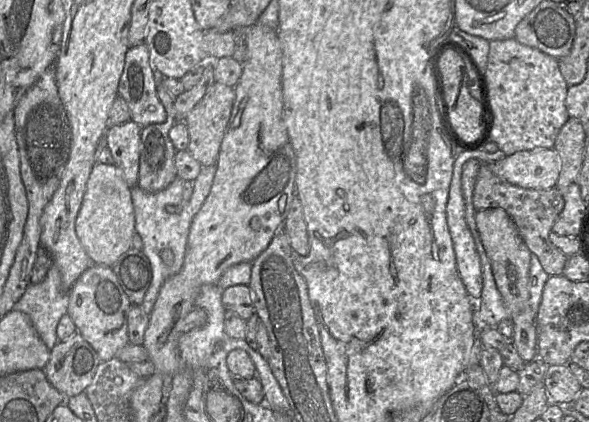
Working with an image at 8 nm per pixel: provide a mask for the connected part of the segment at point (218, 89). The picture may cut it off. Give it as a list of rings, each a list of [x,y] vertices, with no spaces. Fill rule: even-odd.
[[[214,82],[202,99],[195,105],[185,118],[189,132],[188,151],[202,166],[216,164],[221,143],[235,102],[235,89],[224,84]]]

